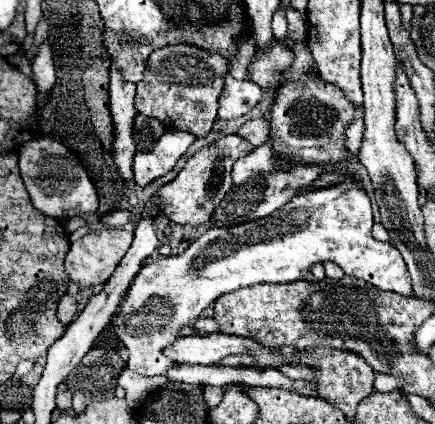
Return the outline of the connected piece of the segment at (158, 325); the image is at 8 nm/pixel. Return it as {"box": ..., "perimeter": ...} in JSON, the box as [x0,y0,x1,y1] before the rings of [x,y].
{"box":[112,179,414,377],"perimeter":[[[352,179],[324,189],[300,193],[292,197],[288,205],[280,207],[270,217],[264,217],[260,221],[250,221],[236,227],[212,227],[200,239],[192,241],[184,253],[176,257],[162,257],[150,265],[144,265],[140,273],[134,277],[130,289],[126,291],[126,297],[120,303],[120,311],[112,319],[118,339],[128,347],[127,368],[148,377],[165,375],[172,365],[172,360],[164,354],[164,347],[174,343],[178,337],[176,335],[178,329],[194,323],[200,317],[200,313],[220,295],[258,283],[290,283],[306,279],[312,265],[316,263],[334,261],[338,267],[342,267],[346,275],[364,279],[366,283],[378,289],[396,291],[408,297],[414,295],[412,279],[400,251],[390,243],[376,241],[370,229],[372,229],[370,197],[366,195],[362,183]]]}

